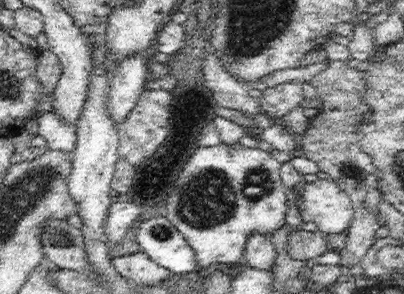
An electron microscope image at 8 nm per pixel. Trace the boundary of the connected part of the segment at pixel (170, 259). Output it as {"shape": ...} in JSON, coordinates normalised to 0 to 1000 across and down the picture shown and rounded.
{"shape":[[[408,728],[342,759],[332,806],[376,888],[426,932],[488,922],[485,864]]]}

